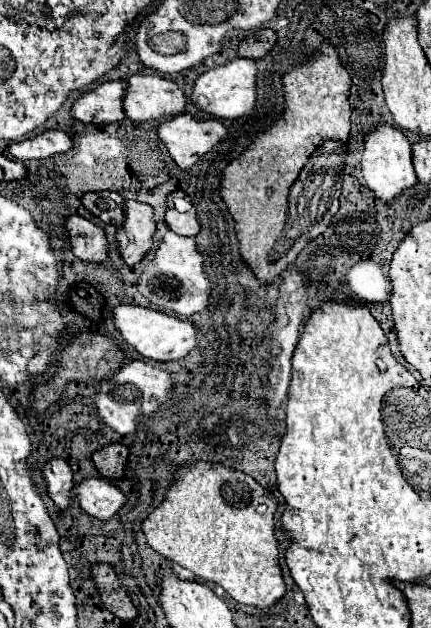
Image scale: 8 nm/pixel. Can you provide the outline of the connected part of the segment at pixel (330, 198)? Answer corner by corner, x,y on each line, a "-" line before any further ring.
323,44
323,50
317,52
303,68
305,70
291,70
283,76
283,116
269,130
259,134
253,144
225,168
221,182
221,196
237,222
235,230
239,238
239,252
263,282
275,280
297,258
309,240
317,238
331,226
333,216
339,210
343,180
339,172
343,172
351,126
351,106
347,102
351,78
341,66
331,44

